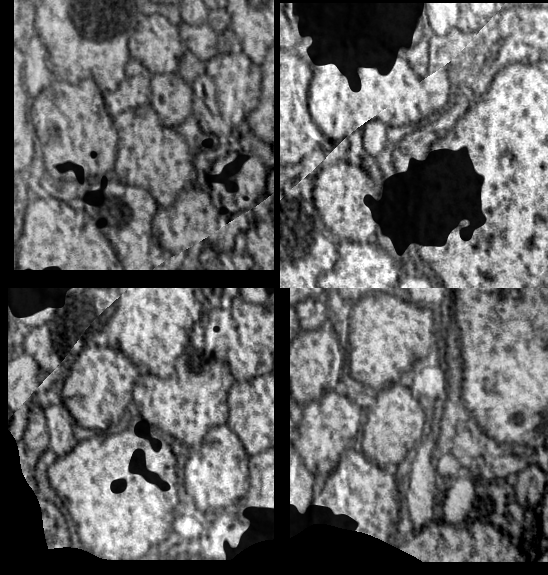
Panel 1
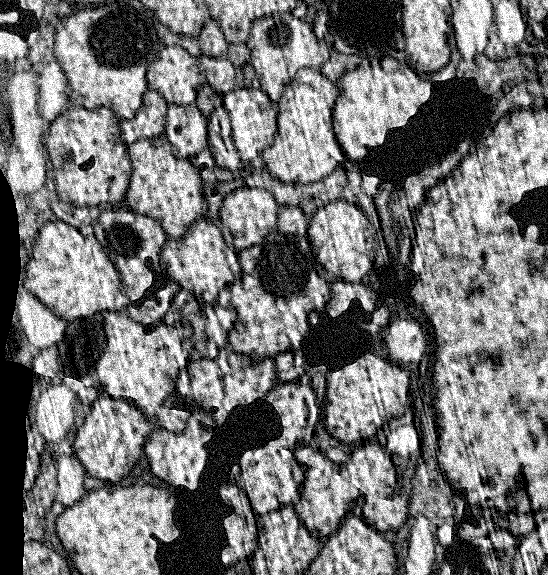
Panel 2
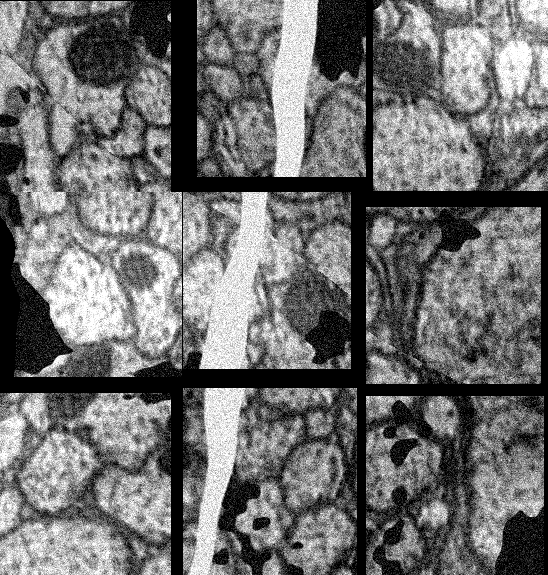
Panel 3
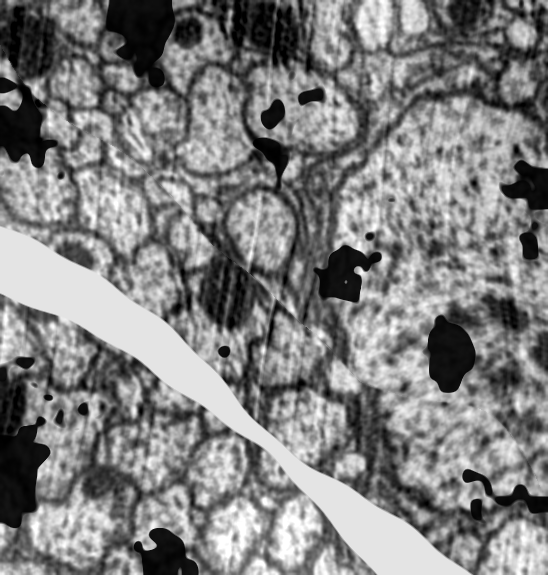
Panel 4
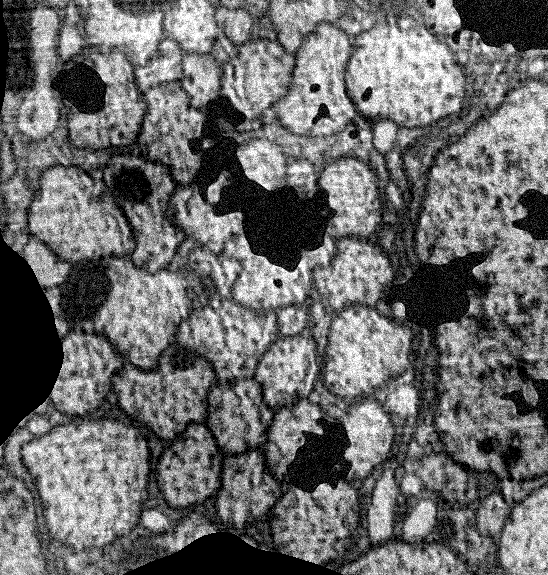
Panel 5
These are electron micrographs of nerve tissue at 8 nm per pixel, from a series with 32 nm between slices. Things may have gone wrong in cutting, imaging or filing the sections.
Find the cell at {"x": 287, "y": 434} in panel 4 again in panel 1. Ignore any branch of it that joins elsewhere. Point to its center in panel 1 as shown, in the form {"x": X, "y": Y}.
{"x": 386, "y": 337}

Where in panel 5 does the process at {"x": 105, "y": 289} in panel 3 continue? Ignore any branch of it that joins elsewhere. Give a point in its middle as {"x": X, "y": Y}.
{"x": 79, "y": 219}

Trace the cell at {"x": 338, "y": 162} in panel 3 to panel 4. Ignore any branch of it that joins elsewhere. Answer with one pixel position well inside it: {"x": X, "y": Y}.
{"x": 219, "y": 142}

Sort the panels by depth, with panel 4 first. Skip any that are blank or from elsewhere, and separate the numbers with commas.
4, 3, 2, 1, 5

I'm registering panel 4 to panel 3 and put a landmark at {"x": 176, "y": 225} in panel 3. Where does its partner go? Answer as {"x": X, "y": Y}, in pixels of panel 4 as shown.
{"x": 104, "y": 211}

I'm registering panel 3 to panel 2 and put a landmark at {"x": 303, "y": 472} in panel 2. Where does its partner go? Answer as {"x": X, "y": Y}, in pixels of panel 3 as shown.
{"x": 293, "y": 517}

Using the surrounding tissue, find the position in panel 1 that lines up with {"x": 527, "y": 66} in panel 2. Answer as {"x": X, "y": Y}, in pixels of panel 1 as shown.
{"x": 522, "y": 18}

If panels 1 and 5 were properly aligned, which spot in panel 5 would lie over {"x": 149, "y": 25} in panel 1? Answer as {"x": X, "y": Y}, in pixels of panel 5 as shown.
{"x": 186, "y": 4}

